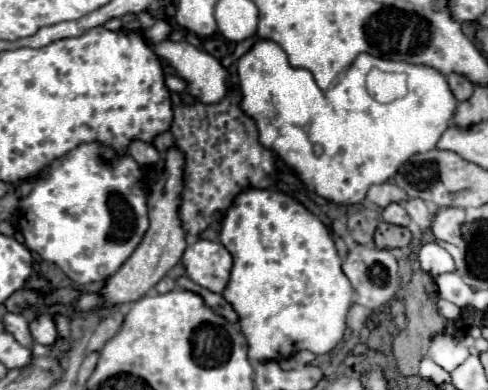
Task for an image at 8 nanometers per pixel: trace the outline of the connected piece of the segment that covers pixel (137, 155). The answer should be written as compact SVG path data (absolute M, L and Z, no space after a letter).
M131 142L127 152L135 158L135 162L139 162L139 166L149 166L159 162L159 152L155 150L155 146L145 142Z

